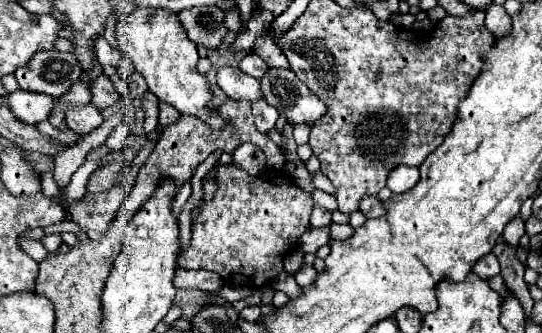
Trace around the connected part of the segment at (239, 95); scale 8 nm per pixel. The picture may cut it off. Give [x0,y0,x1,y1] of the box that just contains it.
[217,66,259,100]

